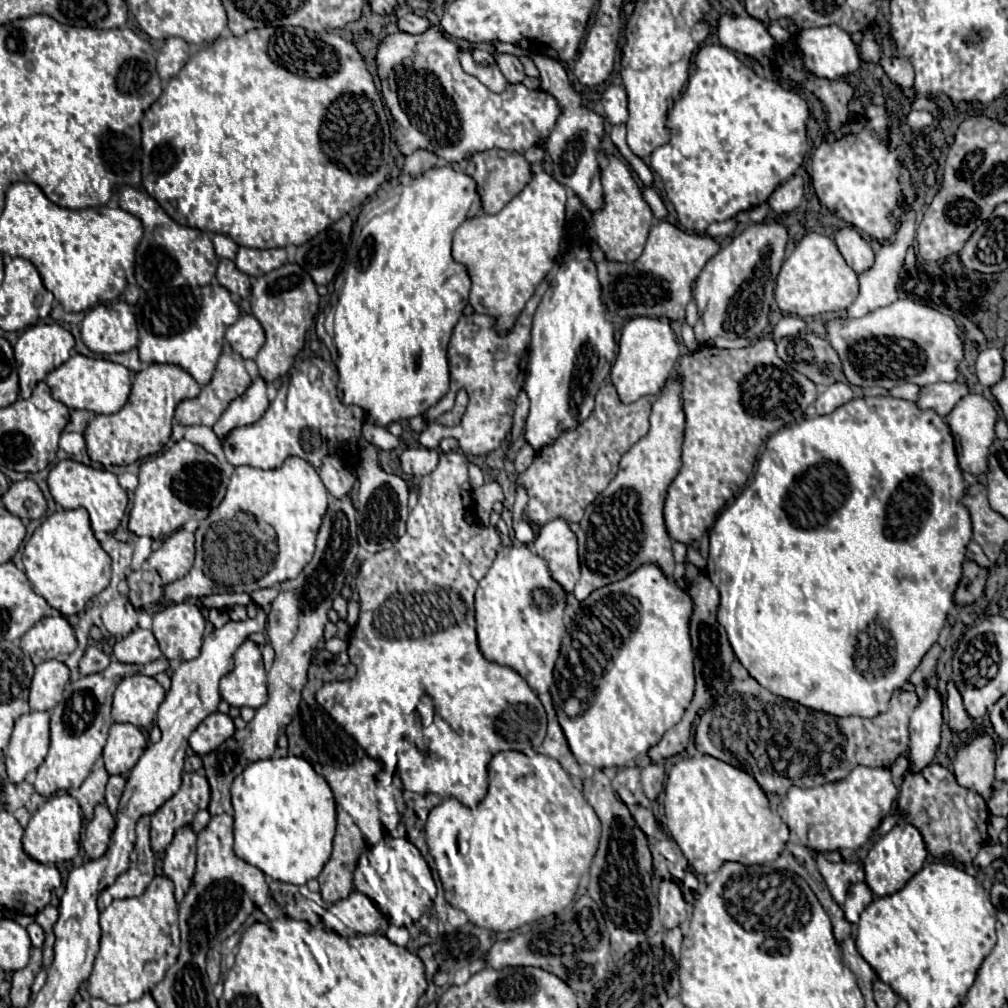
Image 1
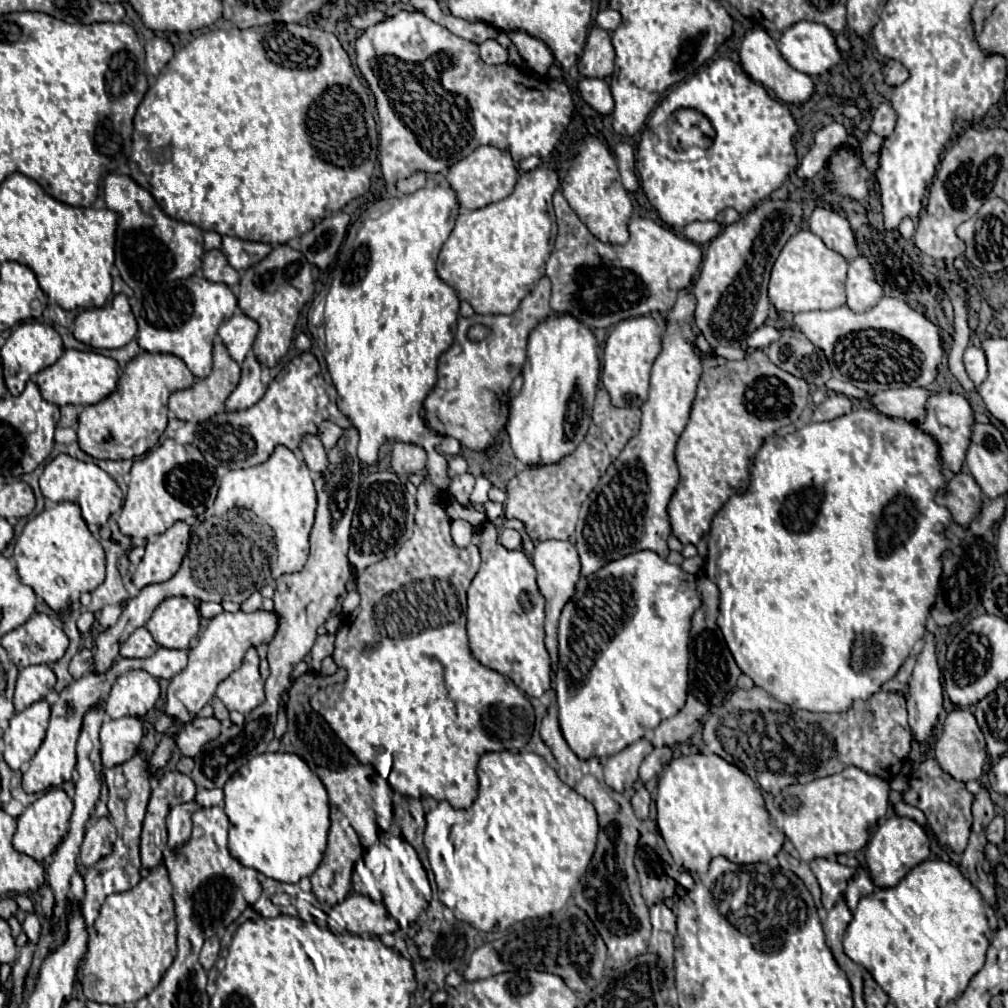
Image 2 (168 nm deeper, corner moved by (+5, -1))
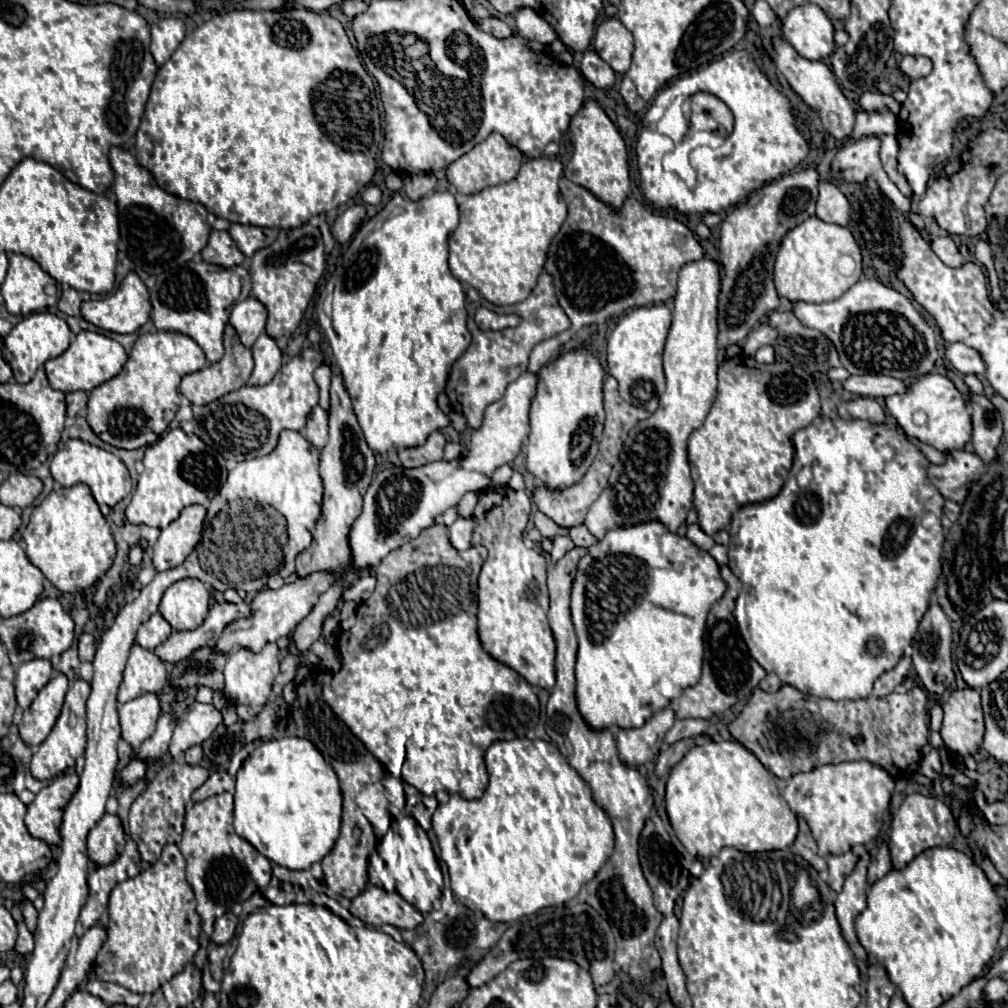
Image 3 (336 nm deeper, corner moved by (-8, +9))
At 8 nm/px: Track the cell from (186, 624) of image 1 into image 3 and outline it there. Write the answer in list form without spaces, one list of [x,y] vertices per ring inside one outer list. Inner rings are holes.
[[[182,579],[166,589],[158,611],[174,631],[192,631],[202,625],[208,609],[208,589],[198,579]]]

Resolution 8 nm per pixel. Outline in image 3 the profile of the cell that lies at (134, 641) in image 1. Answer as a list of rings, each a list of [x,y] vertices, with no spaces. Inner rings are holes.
[[[154,613],[146,623],[140,625],[138,635],[136,635],[136,643],[144,649],[154,649],[156,645],[164,643],[172,633],[172,627],[164,621],[164,617],[160,613]]]

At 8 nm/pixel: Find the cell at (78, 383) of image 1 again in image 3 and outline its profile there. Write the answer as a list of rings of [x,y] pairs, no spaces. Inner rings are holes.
[[[80,331],[70,343],[70,347],[60,357],[46,361],[44,367],[52,389],[58,389],[62,393],[72,393],[72,391],[90,393],[92,389],[96,389],[96,385],[102,385],[104,381],[110,381],[112,377],[116,377],[116,373],[120,373],[120,369],[124,367],[124,361],[128,361],[128,355],[118,341],[102,333]]]

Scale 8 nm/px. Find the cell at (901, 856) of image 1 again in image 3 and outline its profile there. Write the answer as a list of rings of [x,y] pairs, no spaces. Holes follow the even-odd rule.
[[[920,793],[906,795],[906,799],[902,801],[900,809],[892,819],[892,829],[890,829],[888,847],[890,847],[894,869],[904,869],[914,857],[918,857],[922,851],[930,847],[946,847],[954,839],[956,831],[958,831],[956,819],[952,817],[950,809],[942,801],[934,797],[924,797]]]

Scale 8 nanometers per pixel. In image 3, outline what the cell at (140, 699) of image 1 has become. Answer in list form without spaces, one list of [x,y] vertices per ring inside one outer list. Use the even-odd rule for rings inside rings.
[[[134,645],[128,657],[124,679],[118,691],[118,703],[132,701],[144,693],[160,693],[168,683],[164,663],[152,653]]]

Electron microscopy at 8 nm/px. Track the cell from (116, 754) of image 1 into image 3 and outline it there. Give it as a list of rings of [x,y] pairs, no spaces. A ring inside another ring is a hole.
[[[146,693],[144,697],[136,697],[136,701],[128,701],[120,705],[120,727],[122,727],[122,739],[138,749],[156,727],[156,721],[160,717],[160,703],[154,693]]]

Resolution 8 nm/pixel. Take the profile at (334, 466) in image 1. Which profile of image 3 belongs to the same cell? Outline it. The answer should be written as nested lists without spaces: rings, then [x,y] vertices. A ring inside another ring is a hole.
[[[322,407],[312,409],[306,423],[306,439],[318,449],[328,443],[328,413]]]

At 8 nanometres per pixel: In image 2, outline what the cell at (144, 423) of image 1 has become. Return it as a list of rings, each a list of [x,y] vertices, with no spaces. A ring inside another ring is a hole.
[[[169,353],[135,355],[117,381],[115,391],[79,415],[79,447],[95,459],[133,459],[147,453],[167,427],[167,399],[173,391],[189,389],[195,383],[187,365]]]

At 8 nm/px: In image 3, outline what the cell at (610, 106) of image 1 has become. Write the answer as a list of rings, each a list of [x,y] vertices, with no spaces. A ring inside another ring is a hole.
[[[586,51],[584,57],[582,57],[582,63],[580,63],[580,71],[582,75],[596,87],[604,89],[604,91],[610,91],[614,87],[614,81],[616,81],[616,73],[614,69],[604,63],[596,51]]]

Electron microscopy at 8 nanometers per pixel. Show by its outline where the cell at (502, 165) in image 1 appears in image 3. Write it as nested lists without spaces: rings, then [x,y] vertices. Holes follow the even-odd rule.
[[[492,133],[486,141],[482,141],[480,145],[476,145],[464,157],[456,159],[448,167],[446,177],[458,189],[458,193],[474,195],[474,193],[480,193],[482,189],[486,189],[490,185],[500,185],[500,183],[512,181],[518,175],[520,165],[522,165],[522,153],[520,153],[520,149],[516,149],[514,145],[510,145],[500,133]]]

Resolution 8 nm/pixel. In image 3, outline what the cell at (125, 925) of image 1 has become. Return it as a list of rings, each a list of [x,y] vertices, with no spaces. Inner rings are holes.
[[[166,845],[162,849],[160,859],[144,869],[140,875],[126,879],[124,883],[116,885],[110,893],[108,905],[108,923],[106,923],[106,941],[100,947],[94,973],[100,981],[118,983],[132,993],[154,993],[164,983],[168,983],[174,975],[182,973],[184,967],[190,963],[192,955],[198,951],[198,935],[200,935],[200,915],[196,913],[196,899],[194,891],[186,881],[186,863],[176,845]]]

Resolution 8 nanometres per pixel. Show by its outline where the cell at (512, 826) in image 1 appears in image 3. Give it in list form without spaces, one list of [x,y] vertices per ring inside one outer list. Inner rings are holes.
[[[522,737],[492,743],[486,751],[486,769],[489,781],[480,799],[468,801],[454,793],[450,795],[448,803],[438,805],[432,817],[432,827],[440,845],[440,857],[448,865],[454,895],[468,909],[482,911],[490,921],[504,923],[560,903],[585,903],[585,896],[581,893],[586,892],[586,885],[583,888],[582,885],[596,875],[614,849],[614,831],[610,819],[606,811],[594,801],[592,789],[568,765],[554,743],[540,739],[530,741]]]

